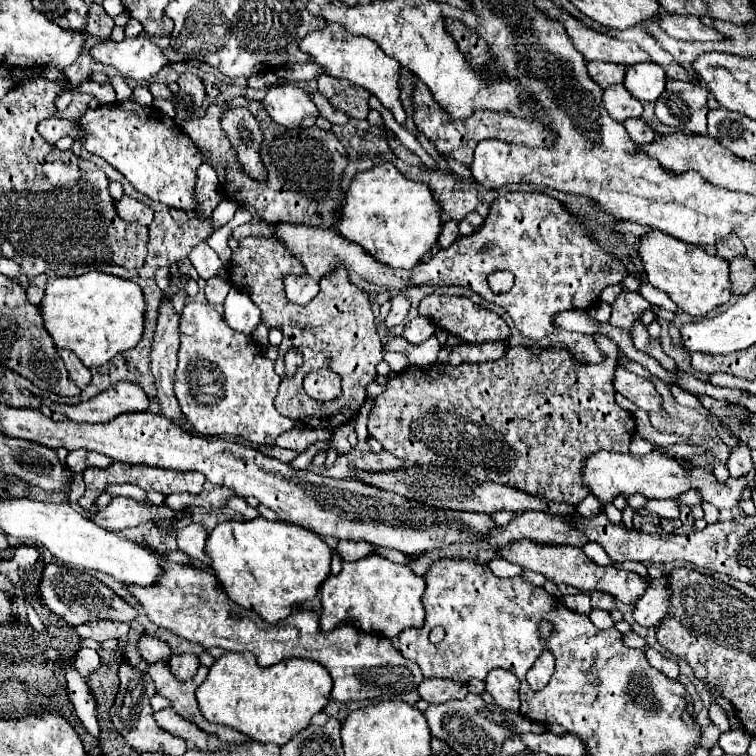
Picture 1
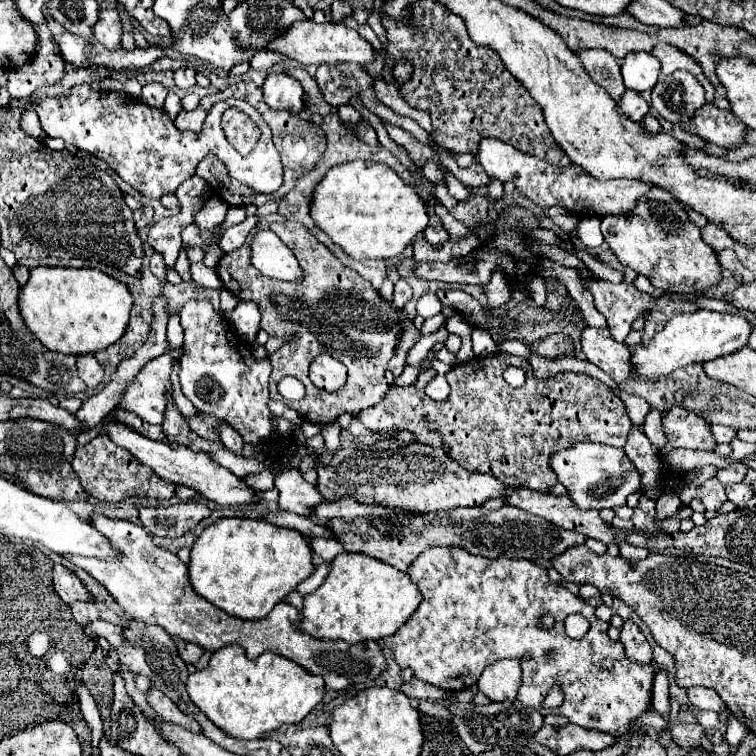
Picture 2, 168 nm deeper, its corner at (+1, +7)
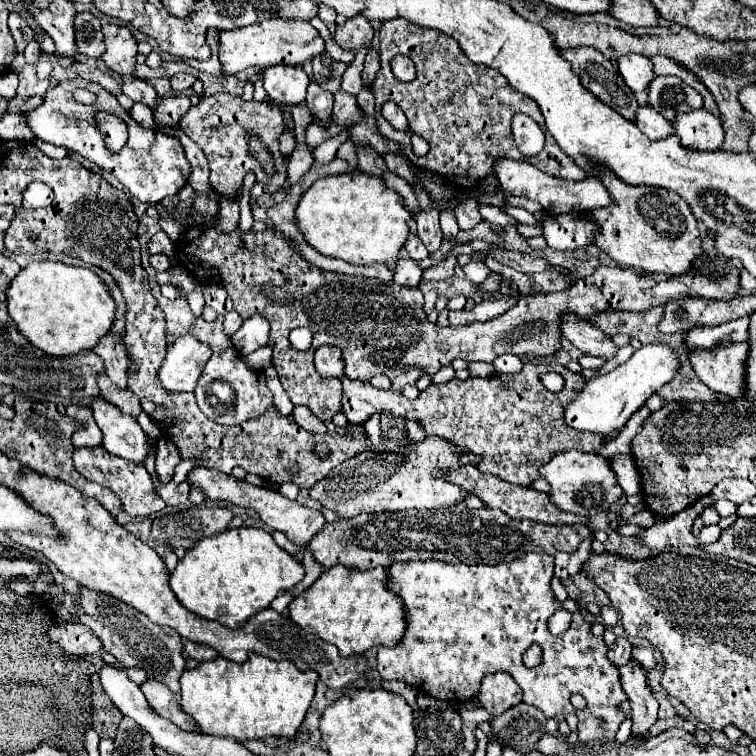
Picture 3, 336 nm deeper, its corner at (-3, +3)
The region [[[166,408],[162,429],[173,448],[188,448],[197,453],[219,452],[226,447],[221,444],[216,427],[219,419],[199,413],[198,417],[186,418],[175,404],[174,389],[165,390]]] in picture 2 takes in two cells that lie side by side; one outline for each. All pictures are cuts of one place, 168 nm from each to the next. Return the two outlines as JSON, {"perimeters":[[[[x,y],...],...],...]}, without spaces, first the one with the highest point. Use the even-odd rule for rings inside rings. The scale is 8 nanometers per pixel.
{"perimeters":[[[[171,385],[165,390],[166,408],[162,429],[166,437],[169,438],[170,445],[173,448],[188,448],[197,453],[213,453],[219,452],[226,447],[221,442],[206,440],[199,437],[197,433],[190,432],[189,424],[186,422],[186,417],[178,409],[175,404],[174,389]]],[[[199,413],[198,417],[186,418],[186,422],[189,424],[190,432],[197,433],[199,437],[216,442],[221,441],[216,430],[216,427],[221,424],[219,419],[211,417],[210,415],[204,415],[204,413]]]]}

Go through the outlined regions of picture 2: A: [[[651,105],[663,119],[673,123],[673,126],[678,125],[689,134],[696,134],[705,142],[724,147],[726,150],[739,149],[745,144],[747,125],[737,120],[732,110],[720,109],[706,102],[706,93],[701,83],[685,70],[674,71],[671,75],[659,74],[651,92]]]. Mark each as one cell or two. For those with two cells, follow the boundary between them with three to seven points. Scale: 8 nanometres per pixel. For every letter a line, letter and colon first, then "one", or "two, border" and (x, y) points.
A: two, border (706, 102), (693, 114), (688, 123), (681, 123), (679, 125)

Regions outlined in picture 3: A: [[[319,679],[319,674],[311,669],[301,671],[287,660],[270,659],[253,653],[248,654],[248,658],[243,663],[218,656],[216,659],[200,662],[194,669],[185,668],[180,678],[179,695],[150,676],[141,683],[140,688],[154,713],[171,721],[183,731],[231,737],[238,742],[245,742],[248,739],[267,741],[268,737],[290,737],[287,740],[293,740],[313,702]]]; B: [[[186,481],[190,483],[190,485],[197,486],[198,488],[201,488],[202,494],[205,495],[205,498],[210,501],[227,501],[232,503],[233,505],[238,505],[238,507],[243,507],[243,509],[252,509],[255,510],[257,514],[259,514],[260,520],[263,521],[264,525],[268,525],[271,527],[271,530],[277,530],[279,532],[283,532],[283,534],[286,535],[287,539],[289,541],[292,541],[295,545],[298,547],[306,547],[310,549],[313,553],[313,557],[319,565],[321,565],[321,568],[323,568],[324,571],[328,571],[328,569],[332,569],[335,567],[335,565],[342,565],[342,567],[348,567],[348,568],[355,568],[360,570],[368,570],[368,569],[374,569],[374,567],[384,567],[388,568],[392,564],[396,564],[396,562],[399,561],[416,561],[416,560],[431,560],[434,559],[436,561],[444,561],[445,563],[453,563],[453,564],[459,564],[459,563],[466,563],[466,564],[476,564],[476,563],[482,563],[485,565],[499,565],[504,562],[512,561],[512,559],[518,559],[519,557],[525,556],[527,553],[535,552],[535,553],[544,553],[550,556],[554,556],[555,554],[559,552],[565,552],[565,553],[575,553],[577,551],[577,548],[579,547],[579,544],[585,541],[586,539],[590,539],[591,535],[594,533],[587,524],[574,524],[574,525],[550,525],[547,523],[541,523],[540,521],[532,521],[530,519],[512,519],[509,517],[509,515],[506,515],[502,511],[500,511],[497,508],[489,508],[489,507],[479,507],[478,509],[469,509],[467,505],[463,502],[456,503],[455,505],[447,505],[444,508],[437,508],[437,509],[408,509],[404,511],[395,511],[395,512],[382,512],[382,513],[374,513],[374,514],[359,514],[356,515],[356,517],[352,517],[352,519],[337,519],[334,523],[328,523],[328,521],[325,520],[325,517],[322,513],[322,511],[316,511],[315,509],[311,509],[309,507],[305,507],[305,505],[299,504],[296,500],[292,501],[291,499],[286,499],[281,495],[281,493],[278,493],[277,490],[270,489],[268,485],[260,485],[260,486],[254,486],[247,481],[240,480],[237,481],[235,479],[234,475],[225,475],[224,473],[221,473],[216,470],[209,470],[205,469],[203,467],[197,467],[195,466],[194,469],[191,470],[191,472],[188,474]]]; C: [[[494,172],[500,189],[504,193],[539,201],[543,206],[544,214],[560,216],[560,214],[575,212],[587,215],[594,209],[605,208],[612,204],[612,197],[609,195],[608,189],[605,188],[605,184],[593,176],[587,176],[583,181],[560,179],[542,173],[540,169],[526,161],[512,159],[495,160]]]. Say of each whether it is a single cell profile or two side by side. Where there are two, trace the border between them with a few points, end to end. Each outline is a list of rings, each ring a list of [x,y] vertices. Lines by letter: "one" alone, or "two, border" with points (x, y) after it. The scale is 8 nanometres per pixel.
A: two, border (179, 695), (178, 705), (192, 719), (197, 730)
B: two, border (327, 521), (311, 538), (307, 546)
C: one

